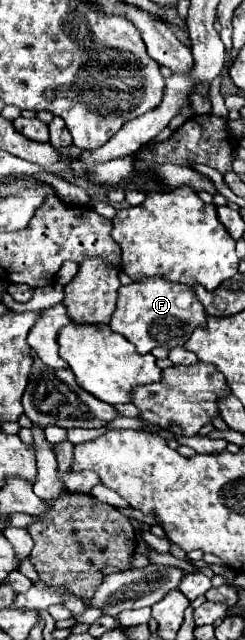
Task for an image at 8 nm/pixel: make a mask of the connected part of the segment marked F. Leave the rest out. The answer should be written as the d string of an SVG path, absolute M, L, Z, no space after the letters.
M145 279L143 283L131 283L119 287L117 307L111 315L111 331L121 333L131 341L139 353L149 353L155 347L183 345L197 325L205 325L203 305L197 301L191 287L181 283L167 283L165 279Z

